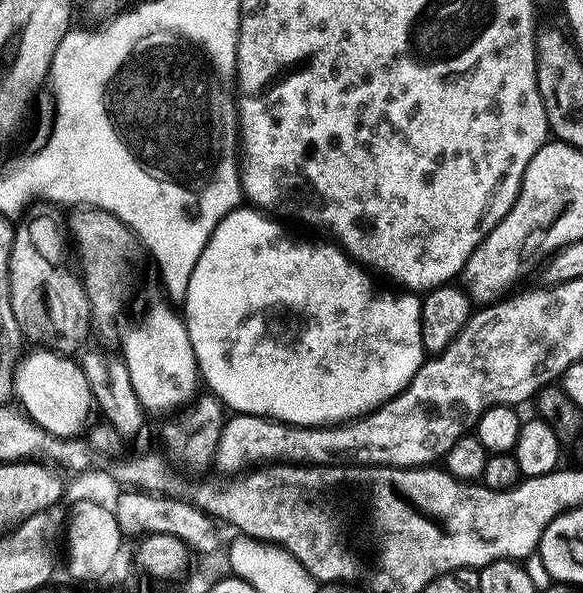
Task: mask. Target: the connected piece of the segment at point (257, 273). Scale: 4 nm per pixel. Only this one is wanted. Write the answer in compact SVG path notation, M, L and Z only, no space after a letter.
M240 205L227 214L222 221L215 226L213 233L209 237L209 241L205 245L205 249L201 253L201 257L197 261L197 265L193 265L193 273L189 277L189 289L187 290L187 298L185 300L185 322L187 324L187 332L189 333L189 341L193 345L193 353L195 354L195 362L199 364L199 373L202 380L207 381L211 387L216 399L220 403L226 405L232 412L241 415L265 415L269 419L279 419L282 423L295 423L299 427L325 427L332 423L346 423L348 419L357 419L360 415L365 415L369 411L375 410L383 403L388 403L395 395L400 395L404 389L411 384L411 378L419 371L419 366L425 362L425 352L423 350L423 342L421 341L421 309L423 308L420 296L415 293L399 293L403 295L394 295L391 291L382 291L381 288L375 287L375 283L370 279L372 276L360 264L356 263L342 247L331 243L298 243L295 239L287 236L287 231L282 227L270 214L264 213L251 205Z

